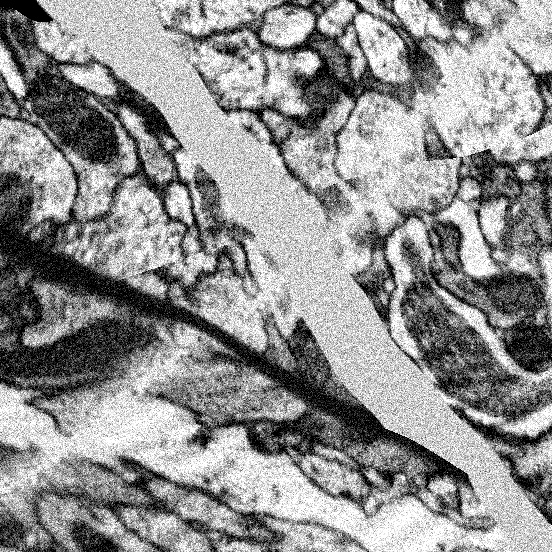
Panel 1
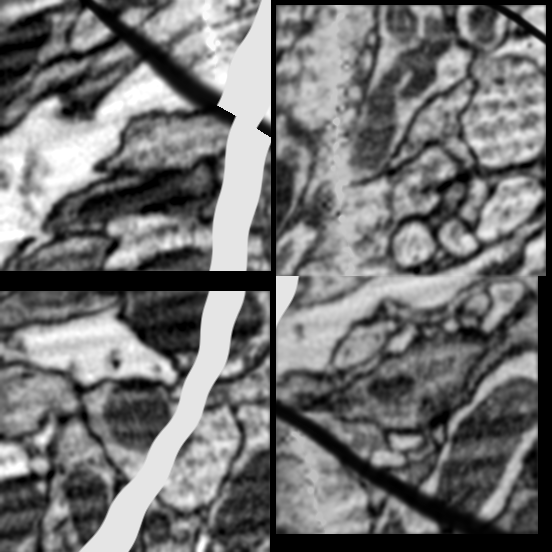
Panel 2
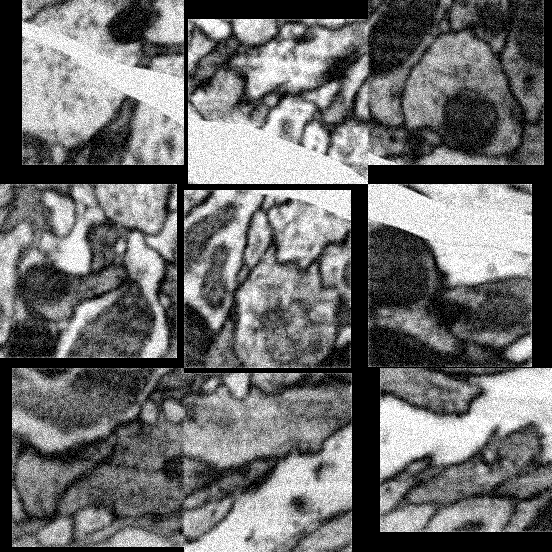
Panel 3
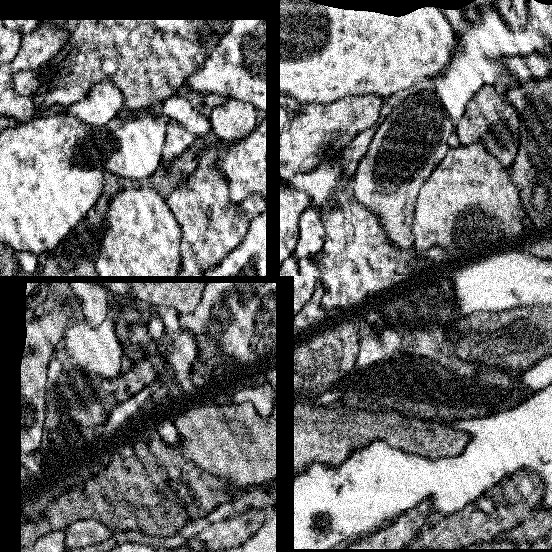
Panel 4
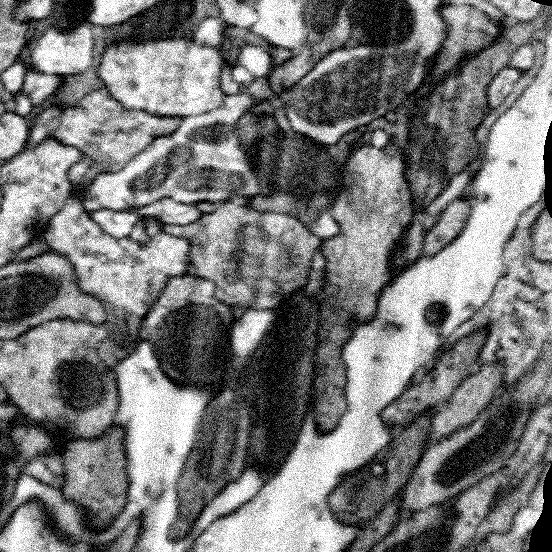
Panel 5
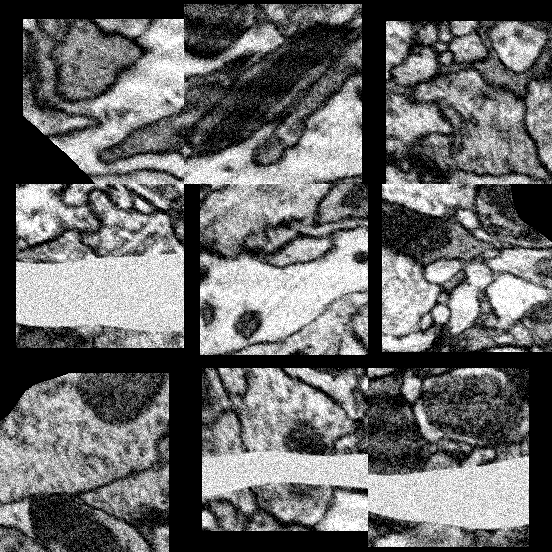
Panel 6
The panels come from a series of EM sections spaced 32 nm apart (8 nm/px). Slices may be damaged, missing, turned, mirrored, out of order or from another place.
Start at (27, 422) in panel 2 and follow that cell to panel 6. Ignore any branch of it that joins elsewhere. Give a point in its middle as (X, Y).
(90, 59)

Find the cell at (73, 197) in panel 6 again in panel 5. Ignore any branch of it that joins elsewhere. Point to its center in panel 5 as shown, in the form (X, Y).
(139, 232)

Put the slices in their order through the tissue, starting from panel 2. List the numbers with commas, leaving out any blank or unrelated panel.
2, 1, 3, 4, 5, 6

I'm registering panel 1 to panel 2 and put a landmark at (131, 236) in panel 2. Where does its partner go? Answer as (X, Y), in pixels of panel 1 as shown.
(50, 318)

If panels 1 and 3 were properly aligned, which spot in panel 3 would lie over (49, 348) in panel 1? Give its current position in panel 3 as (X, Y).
(438, 355)

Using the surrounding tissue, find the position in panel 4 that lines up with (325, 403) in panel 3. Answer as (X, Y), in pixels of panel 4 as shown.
(346, 427)

